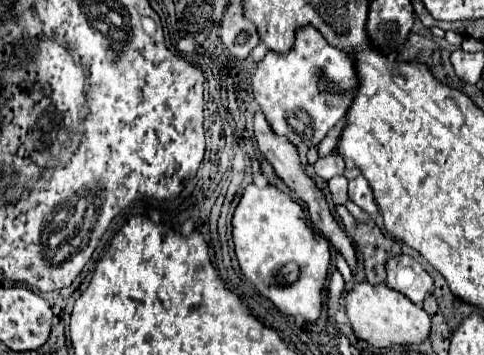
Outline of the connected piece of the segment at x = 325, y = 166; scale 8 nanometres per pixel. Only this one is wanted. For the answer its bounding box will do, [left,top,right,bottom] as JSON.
[313,151,345,181]

